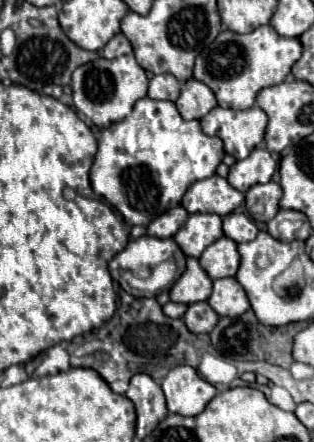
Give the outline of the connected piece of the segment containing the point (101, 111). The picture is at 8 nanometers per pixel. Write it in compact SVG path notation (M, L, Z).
M121 55L117 59L99 57L91 63L81 65L73 73L73 81L71 81L73 103L97 127L105 129L111 123L117 123L129 115L129 111L133 109L133 103L147 95L147 83L149 79L133 55Z

